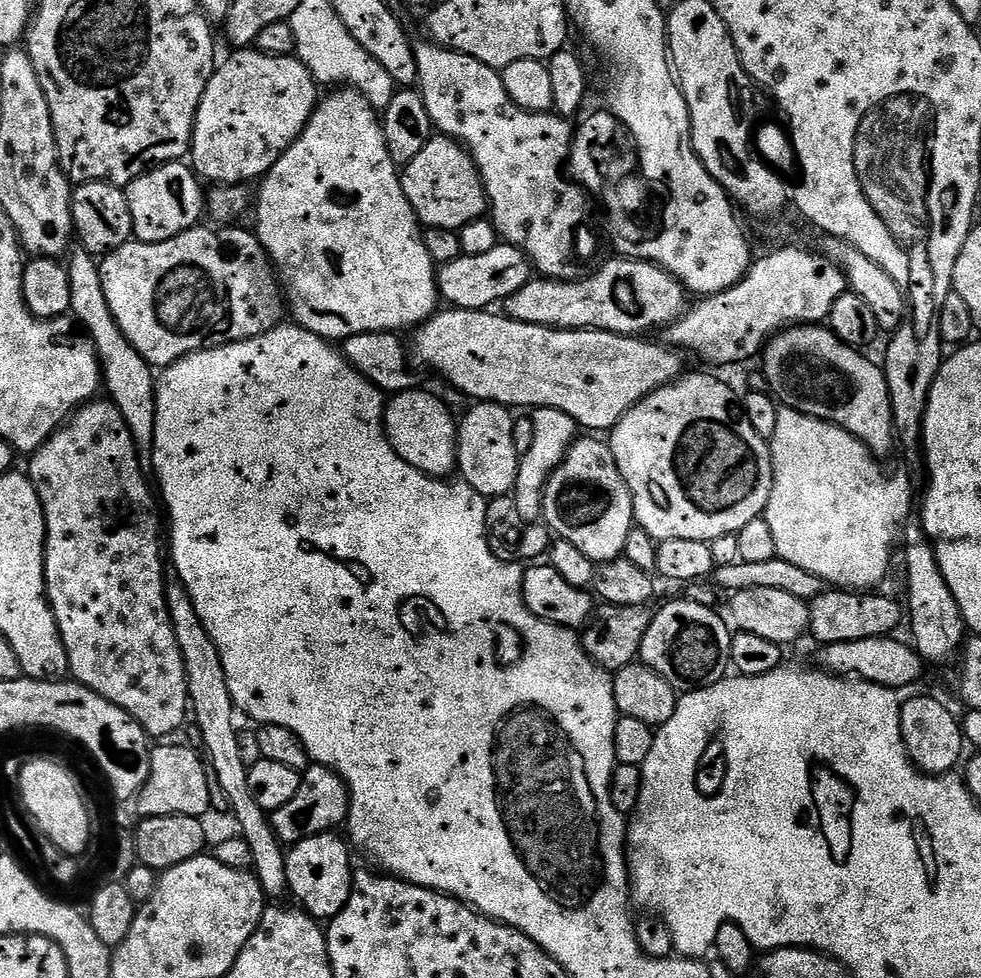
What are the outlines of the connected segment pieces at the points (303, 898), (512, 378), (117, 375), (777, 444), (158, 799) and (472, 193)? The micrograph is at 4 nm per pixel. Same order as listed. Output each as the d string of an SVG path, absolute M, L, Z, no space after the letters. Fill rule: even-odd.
M331 831L311 836L291 845L286 852L288 892L296 895L295 903L317 922L331 922L344 909L352 893L354 867L348 857L350 848L336 835Z
M453 308L437 311L432 316L415 329L411 333L412 344L410 340L410 352L413 357L416 356L428 368L433 368L437 372L441 381L453 384L458 390L462 390L465 396L476 402L491 402L493 404L503 404L512 410L535 410L538 408L553 408L554 410L562 410L566 414L570 414L570 418L576 420L577 425L581 429L593 428L593 433L604 434L611 430L619 420L626 415L632 407L638 402L642 402L642 398L646 398L655 388L660 388L664 384L670 384L677 379L685 371L685 357L681 355L677 349L669 346L667 343L651 344L648 338L637 338L636 336L619 336L613 332L597 332L587 328L547 328L546 326L534 326L530 322L518 322L511 320L507 314L499 314L495 316L495 311L481 310L479 308Z
M76 246L67 257L66 267L70 278L71 315L96 347L96 357L100 359L102 384L106 392L108 388L107 399L120 411L126 430L130 430L130 438L136 447L136 457L141 468L151 469L156 425L157 377L154 375L154 369L144 361L142 354L138 354L138 350L134 350L126 334L122 334L118 322L114 322L114 314L110 314L110 306L106 306L106 294L102 291L97 257L87 252L85 248Z
M780 408L778 422L774 425L774 434L770 441L770 451L772 454L772 493L768 499L768 504L764 508L762 519L770 526L774 533L774 546L776 554L781 560L794 562L794 566L802 566L802 570L810 570L810 574L818 574L829 585L840 590L872 590L876 583L888 572L888 563L892 560L892 543L897 543L898 533L901 531L905 520L909 519L912 508L912 484L908 481L908 476L900 472L897 476L887 476L879 459L873 456L862 441L854 438L854 434L847 432L845 428L840 428L836 424L831 424L825 420L819 420L813 416L802 414L793 408Z
M168 742L161 744L164 744L161 748L158 746L152 748L150 774L146 786L138 797L139 815L207 817L207 812L212 808L208 785L210 772L201 753L199 751L196 753L192 748L179 748L176 744L168 745Z
M439 134L433 135L414 162L403 165L404 193L416 212L421 225L430 228L455 228L459 230L470 222L481 219L488 207L484 184L472 156L461 144Z

